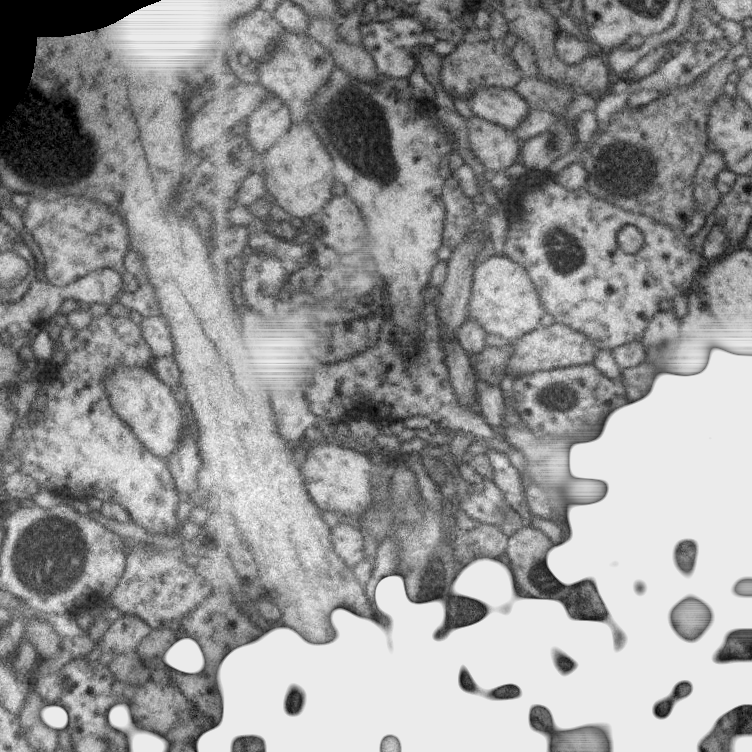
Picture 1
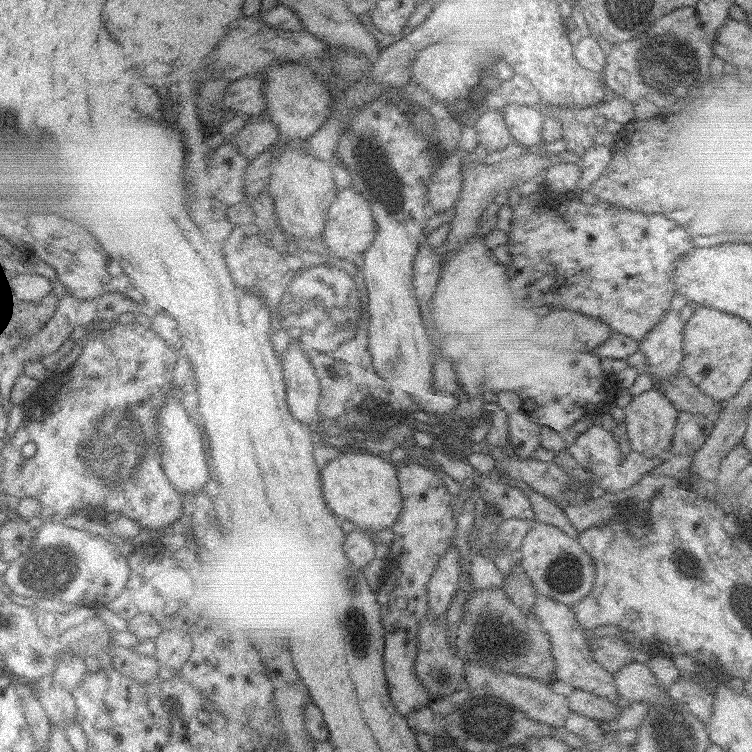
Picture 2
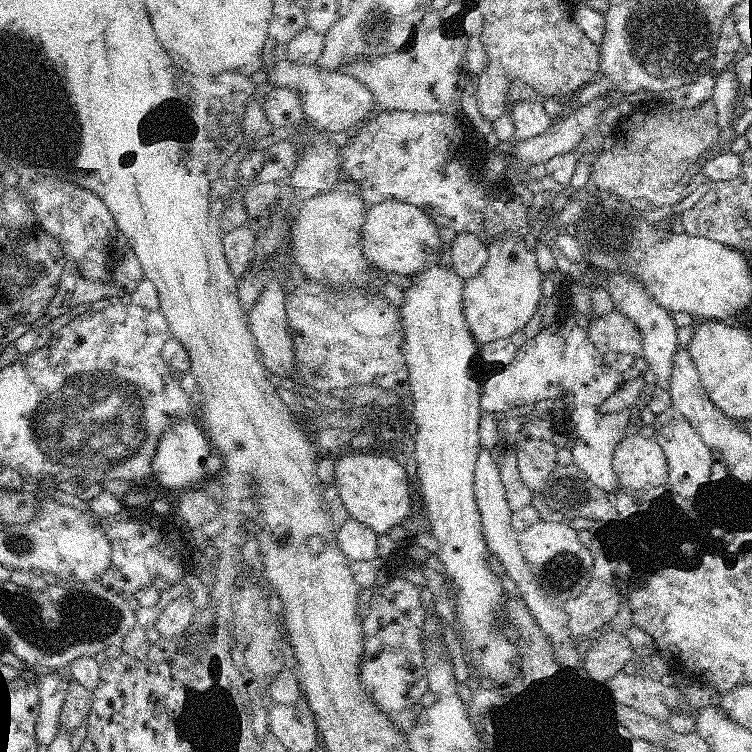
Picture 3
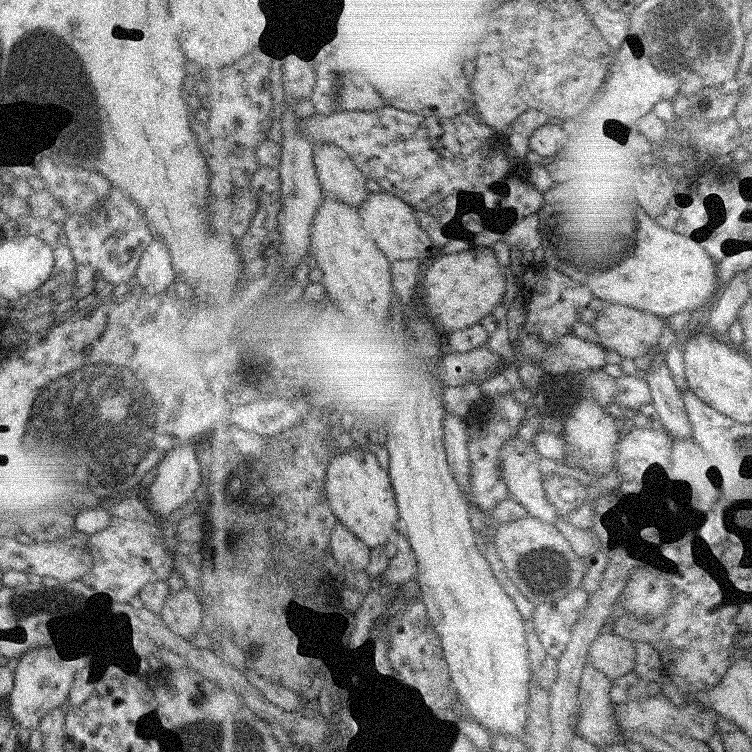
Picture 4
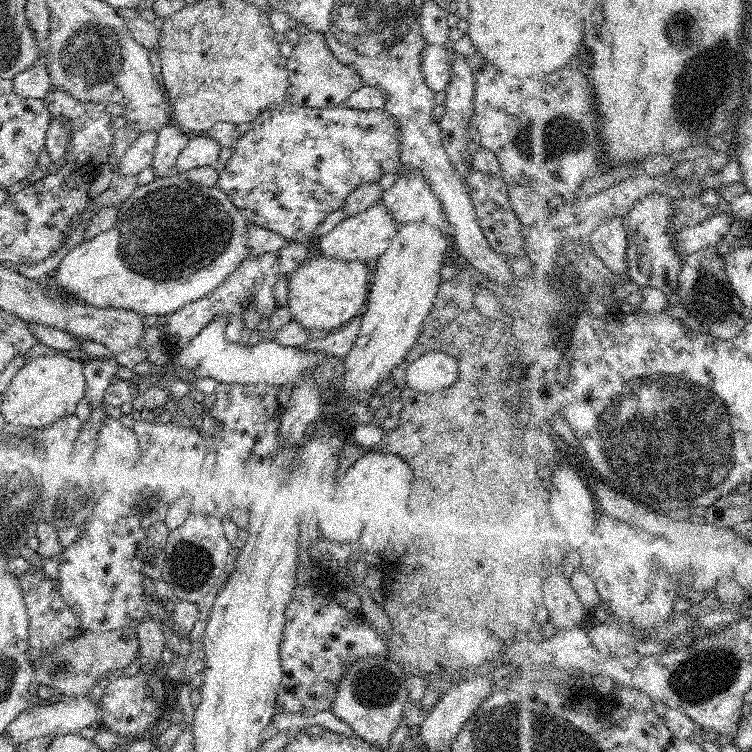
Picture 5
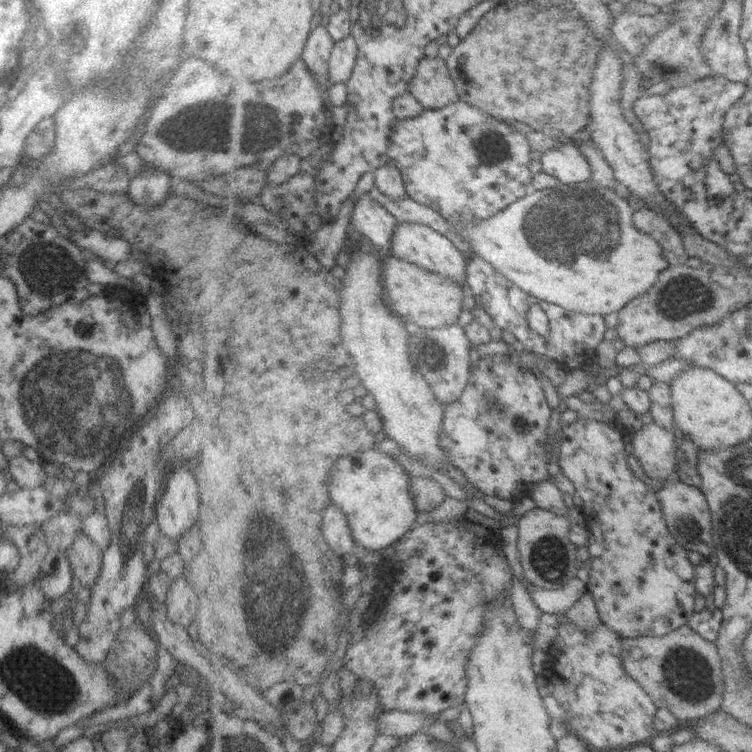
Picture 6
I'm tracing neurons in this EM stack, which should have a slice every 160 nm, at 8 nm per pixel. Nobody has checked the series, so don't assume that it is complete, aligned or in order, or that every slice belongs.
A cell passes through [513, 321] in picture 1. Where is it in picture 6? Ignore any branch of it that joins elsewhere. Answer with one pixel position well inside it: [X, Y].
[426, 297]

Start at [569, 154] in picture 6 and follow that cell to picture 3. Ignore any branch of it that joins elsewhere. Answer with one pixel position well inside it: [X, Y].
[531, 120]

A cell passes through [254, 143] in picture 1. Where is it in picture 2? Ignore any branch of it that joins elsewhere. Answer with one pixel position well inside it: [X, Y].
[259, 137]

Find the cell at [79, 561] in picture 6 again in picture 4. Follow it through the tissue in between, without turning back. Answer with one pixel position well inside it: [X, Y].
[41, 525]

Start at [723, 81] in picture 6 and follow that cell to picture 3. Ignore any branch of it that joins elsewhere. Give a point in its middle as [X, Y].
[740, 214]

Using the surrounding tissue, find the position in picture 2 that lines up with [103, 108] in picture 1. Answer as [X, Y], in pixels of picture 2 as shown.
[65, 140]

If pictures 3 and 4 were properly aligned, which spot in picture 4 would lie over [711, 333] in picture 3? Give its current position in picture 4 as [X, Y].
[703, 337]

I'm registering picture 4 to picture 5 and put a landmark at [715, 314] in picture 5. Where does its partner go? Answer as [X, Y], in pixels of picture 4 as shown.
[55, 300]

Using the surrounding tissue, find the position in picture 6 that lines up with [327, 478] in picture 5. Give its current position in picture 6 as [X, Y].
[418, 464]

